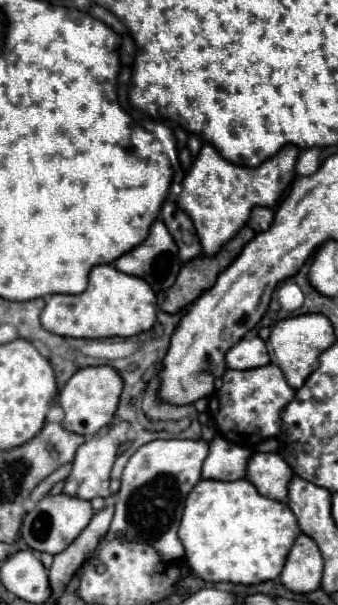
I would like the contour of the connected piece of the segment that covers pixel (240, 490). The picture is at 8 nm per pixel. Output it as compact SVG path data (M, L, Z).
M200 480L186 498L182 524L178 538L186 550L186 562L190 570L206 582L232 582L232 584L260 584L276 580L282 572L286 556L300 536L296 516L284 502L262 496L250 480L222 482L222 480Z

